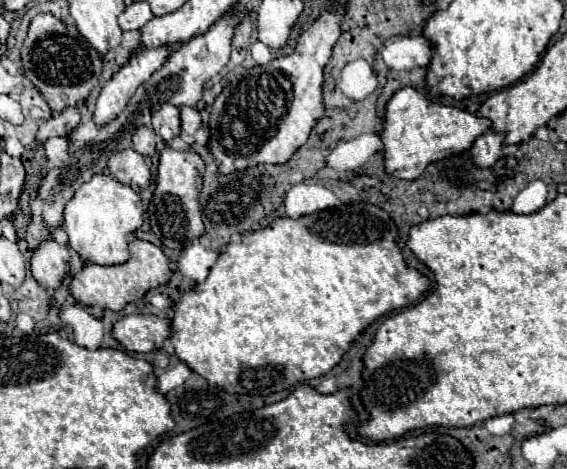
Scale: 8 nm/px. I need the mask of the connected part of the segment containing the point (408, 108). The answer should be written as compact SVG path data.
M402 88L390 98L380 130L384 170L388 170L388 174L394 178L414 180L424 172L430 162L466 152L480 134L488 132L488 128L490 120L486 118L478 118L454 106L432 102L414 88Z

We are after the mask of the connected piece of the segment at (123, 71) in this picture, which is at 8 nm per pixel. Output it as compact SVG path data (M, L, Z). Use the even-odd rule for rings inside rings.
M164 44L158 48L142 48L140 52L132 54L128 64L122 66L102 88L94 110L94 122L98 126L104 126L110 120L114 120L128 104L128 98L132 98L132 94L156 70L160 70L160 66L168 60L168 54L172 54L172 50L172 46Z

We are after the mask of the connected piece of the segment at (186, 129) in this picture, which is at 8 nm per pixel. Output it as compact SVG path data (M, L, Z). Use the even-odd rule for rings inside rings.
M180 106L180 118L182 118L182 132L180 138L186 144L194 144L194 132L202 126L200 112L192 106Z

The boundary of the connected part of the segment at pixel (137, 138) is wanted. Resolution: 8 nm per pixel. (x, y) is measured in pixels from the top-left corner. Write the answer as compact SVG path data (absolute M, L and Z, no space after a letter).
M140 126L136 134L132 136L132 148L140 152L142 156L154 156L156 152L156 142L154 142L154 130L150 126Z

